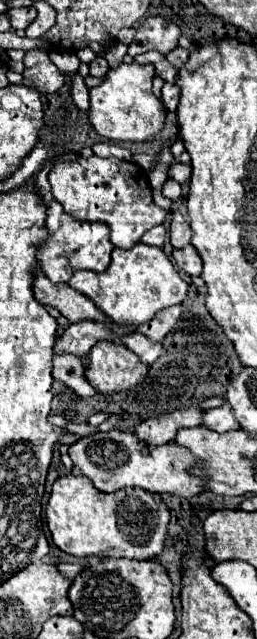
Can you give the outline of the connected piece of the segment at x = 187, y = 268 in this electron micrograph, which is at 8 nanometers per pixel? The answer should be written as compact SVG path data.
M187 245L183 249L173 249L173 259L187 275L201 275L203 263L201 263L199 253L191 245Z

